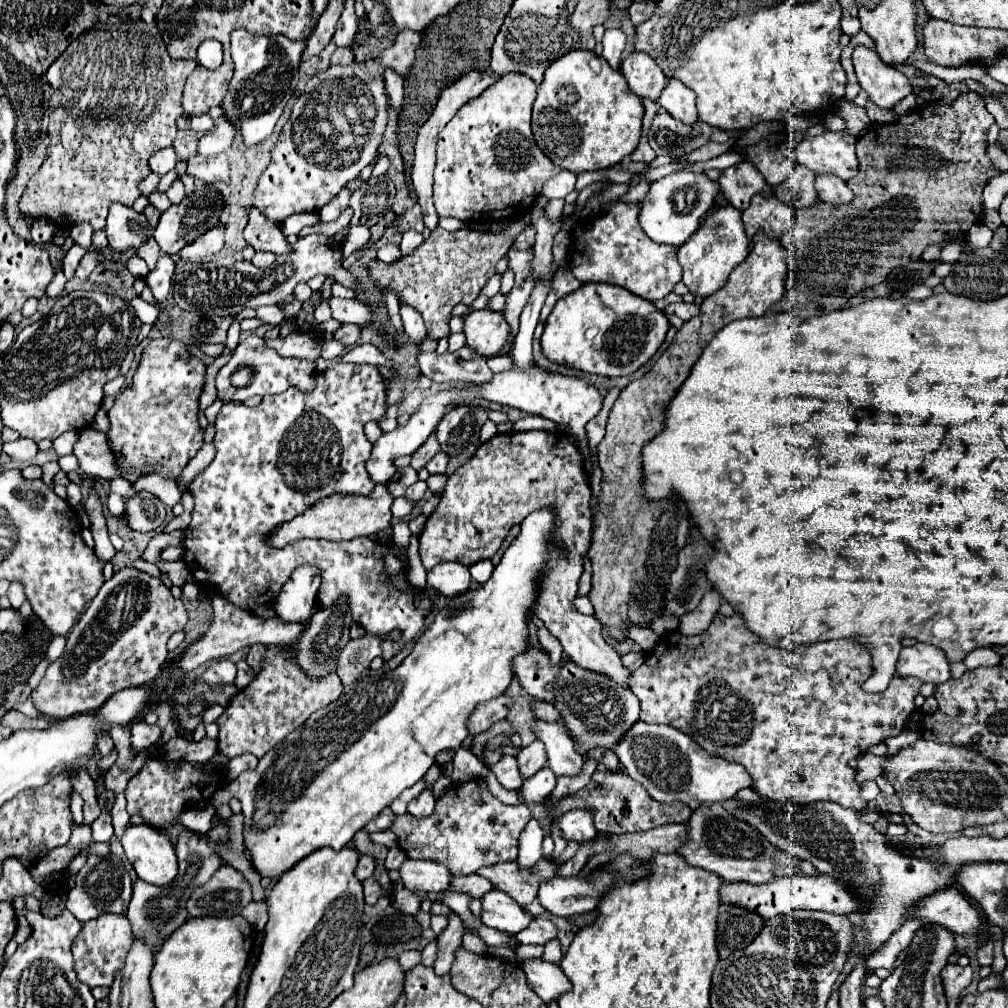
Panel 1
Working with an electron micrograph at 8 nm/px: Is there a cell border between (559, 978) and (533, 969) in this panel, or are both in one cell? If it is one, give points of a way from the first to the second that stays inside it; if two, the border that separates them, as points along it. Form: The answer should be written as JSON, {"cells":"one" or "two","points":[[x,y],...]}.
{"cells":"one","points":[[546,973]]}

